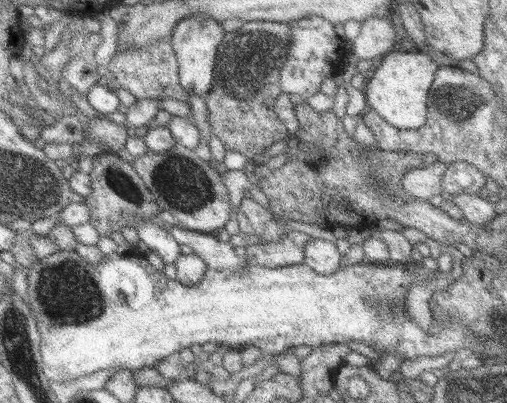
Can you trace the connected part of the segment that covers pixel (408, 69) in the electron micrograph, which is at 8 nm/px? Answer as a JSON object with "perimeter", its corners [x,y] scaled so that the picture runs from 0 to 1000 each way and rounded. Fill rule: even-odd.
{"perimeter":[[[775,124],[755,141],[738,189],[718,208],[724,268],[781,318],[807,325],[828,318],[844,293],[844,226],[864,171],[860,151],[834,124],[819,132]]]}

